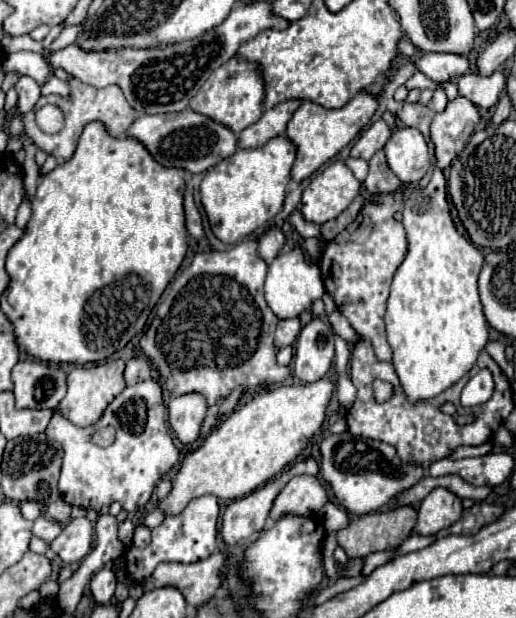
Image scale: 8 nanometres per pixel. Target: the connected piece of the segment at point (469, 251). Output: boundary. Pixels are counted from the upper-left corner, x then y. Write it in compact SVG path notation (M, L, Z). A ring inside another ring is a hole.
M434 170L432 180L426 188L414 190L404 206L406 238L408 238L408 254L398 266L388 298L386 310L386 334L394 352L394 368L400 378L400 384L406 396L416 402L420 398L432 398L454 382L458 382L478 360L478 352L488 342L488 324L482 312L482 304L478 298L478 272L482 268L484 256L482 252L456 230L452 222L450 204L446 200L446 178L442 170Z

